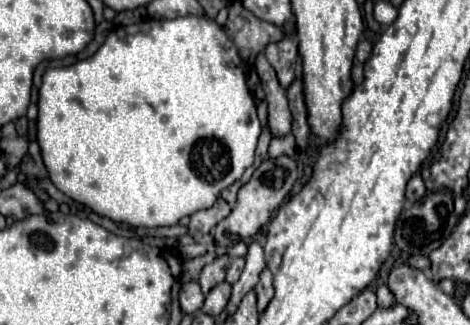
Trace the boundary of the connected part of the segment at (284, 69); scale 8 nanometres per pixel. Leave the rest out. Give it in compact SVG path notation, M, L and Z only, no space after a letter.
M283 38L281 42L269 44L265 48L265 56L269 64L275 68L279 84L289 88L297 78L297 44L291 38Z

